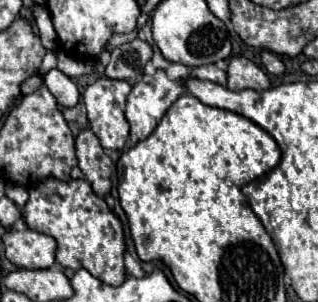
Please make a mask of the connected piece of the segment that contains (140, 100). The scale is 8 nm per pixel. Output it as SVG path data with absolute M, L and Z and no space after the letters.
M157 70L153 76L145 74L133 86L125 104L125 116L131 124L131 140L145 140L181 92L185 92L185 80L169 80L163 70Z

